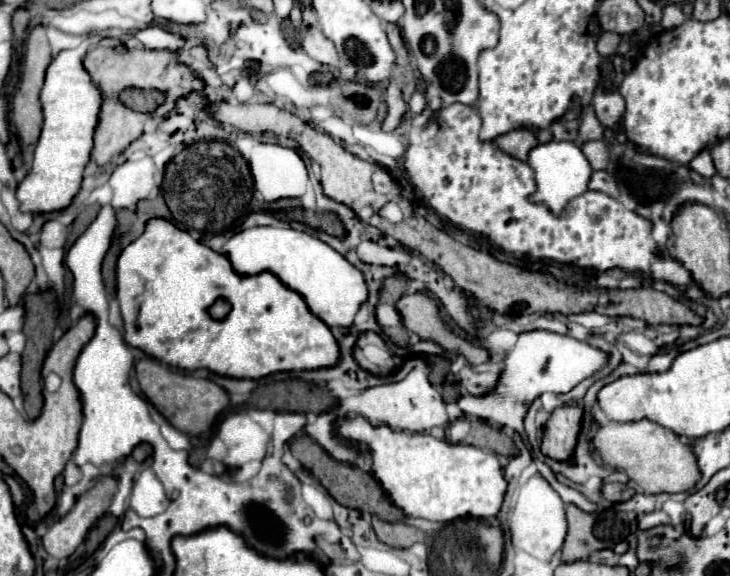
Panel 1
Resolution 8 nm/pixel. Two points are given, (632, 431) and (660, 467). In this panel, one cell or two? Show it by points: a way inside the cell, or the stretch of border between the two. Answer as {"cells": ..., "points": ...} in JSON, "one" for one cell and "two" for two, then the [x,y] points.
{"cells":"one","points":[[649,450]]}

